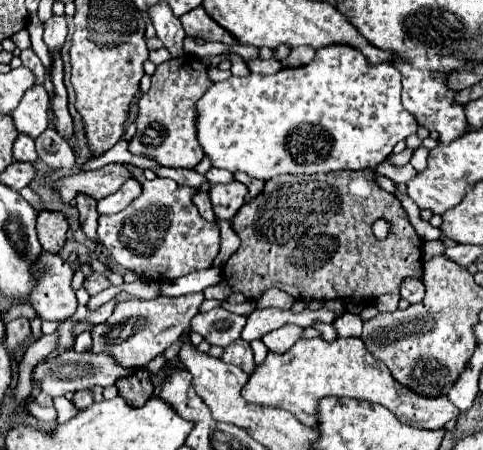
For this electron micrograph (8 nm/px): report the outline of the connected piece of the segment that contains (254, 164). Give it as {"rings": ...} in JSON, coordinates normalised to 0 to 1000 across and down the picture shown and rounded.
{"rings":[[[689,100],[689,104],[669,104],[665,113],[652,118],[652,131],[631,144],[631,149],[615,149],[615,153],[582,153],[565,167],[528,167],[516,162],[511,171],[474,171],[470,180],[453,180],[441,184],[420,216],[408,224],[408,264],[404,264],[404,282],[408,282],[408,313],[420,327],[424,349],[437,353],[437,371],[453,371],[453,376],[470,376],[478,384],[499,380],[511,384],[516,393],[553,402],[561,393],[573,389],[590,389],[590,384],[681,384],[681,380],[706,380],[706,376],[727,376],[727,380],[743,380],[743,376],[776,376],[776,367],[785,367],[793,353],[801,353],[810,344],[810,331],[818,327],[818,318],[843,309],[847,300],[863,296],[863,264],[830,233],[830,162],[818,153],[814,140],[793,140],[785,149],[760,149],[756,127],[714,100]]]}

